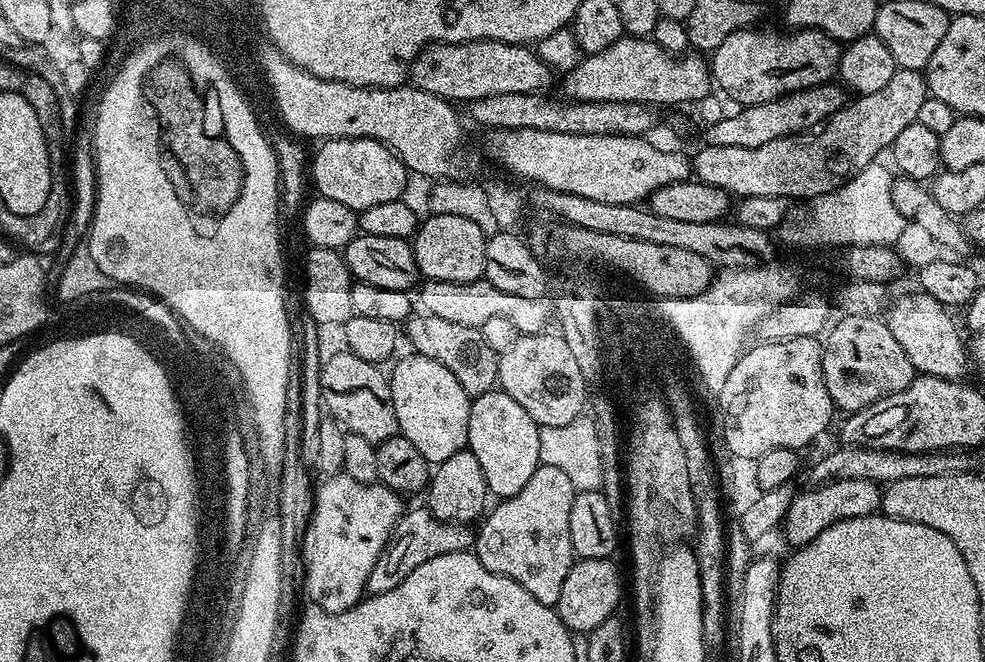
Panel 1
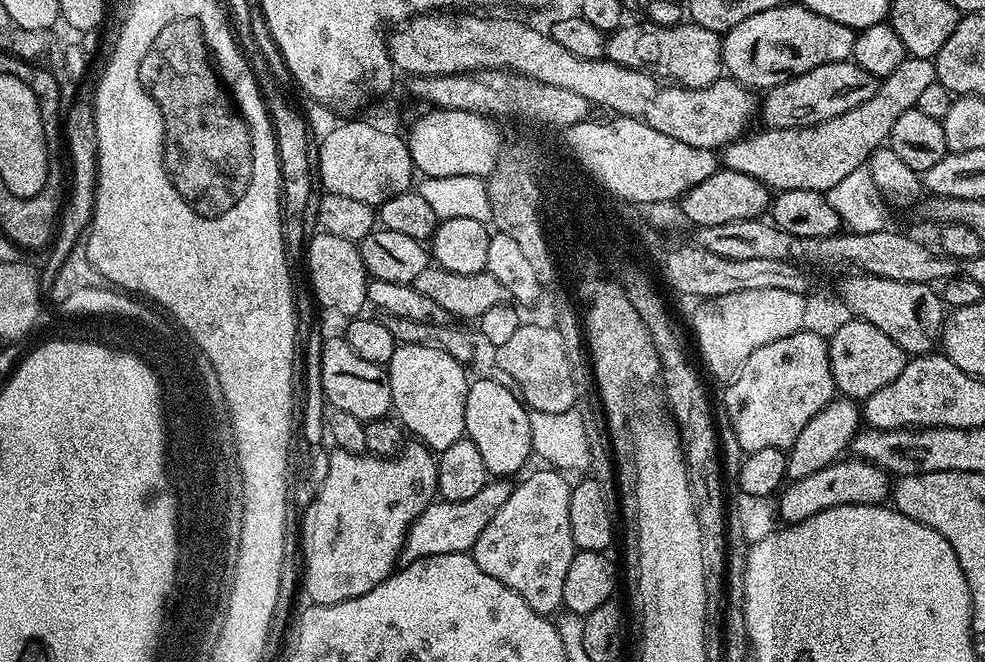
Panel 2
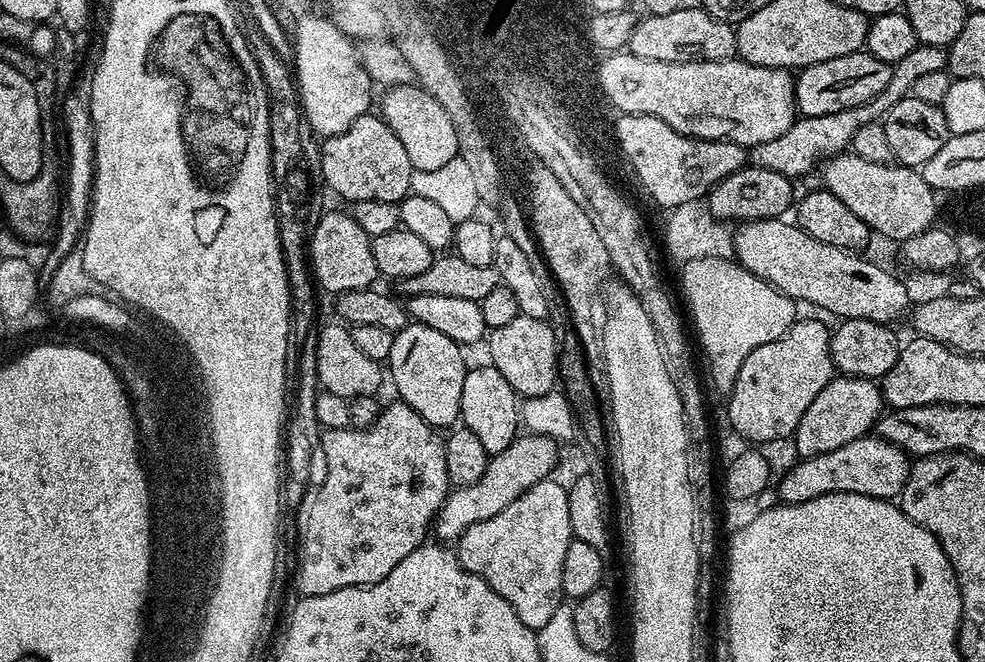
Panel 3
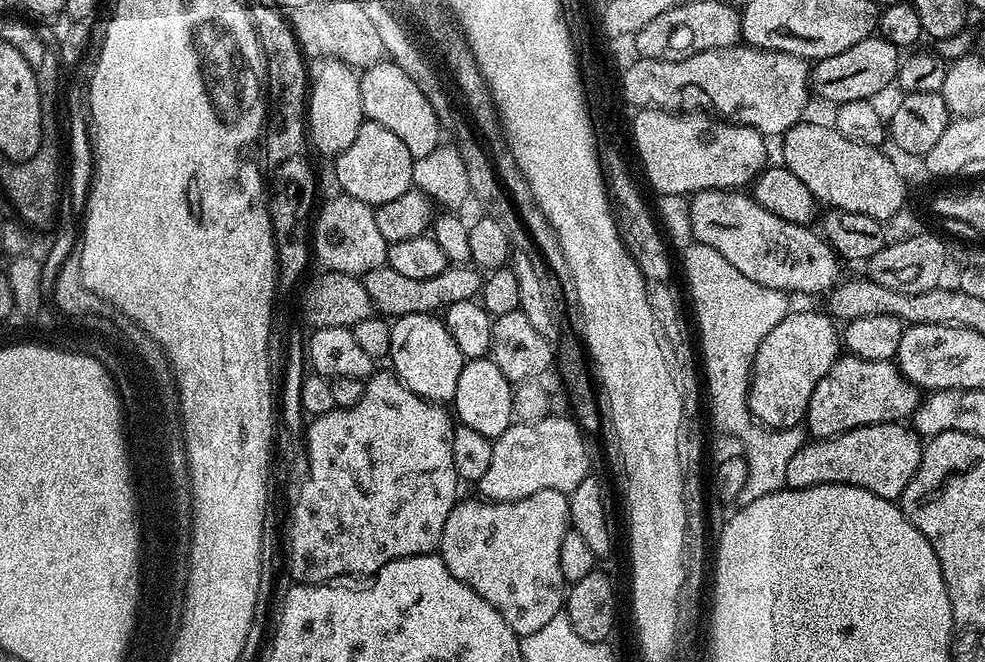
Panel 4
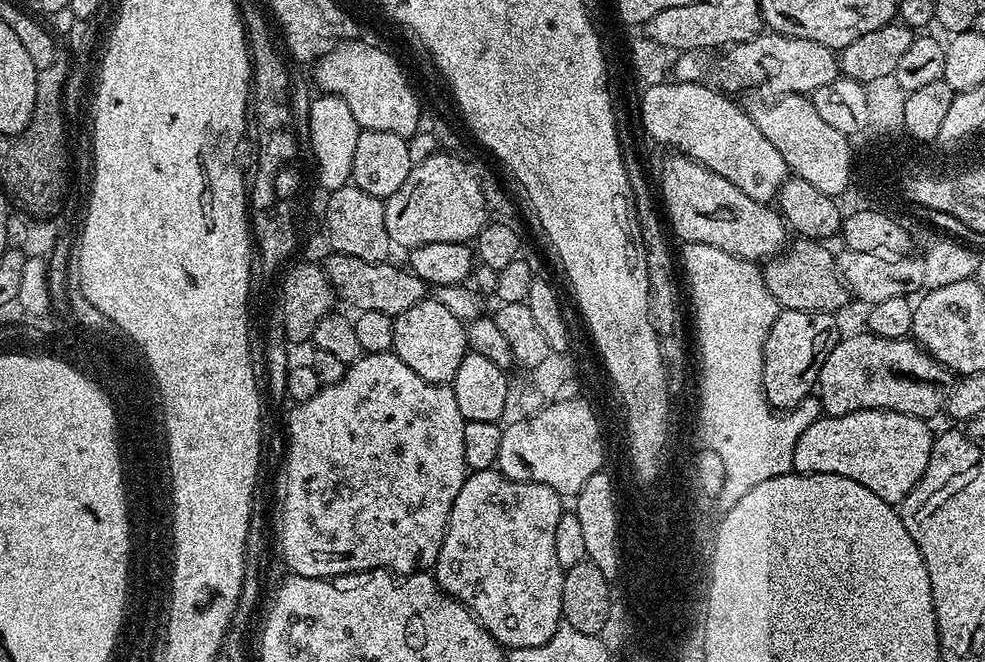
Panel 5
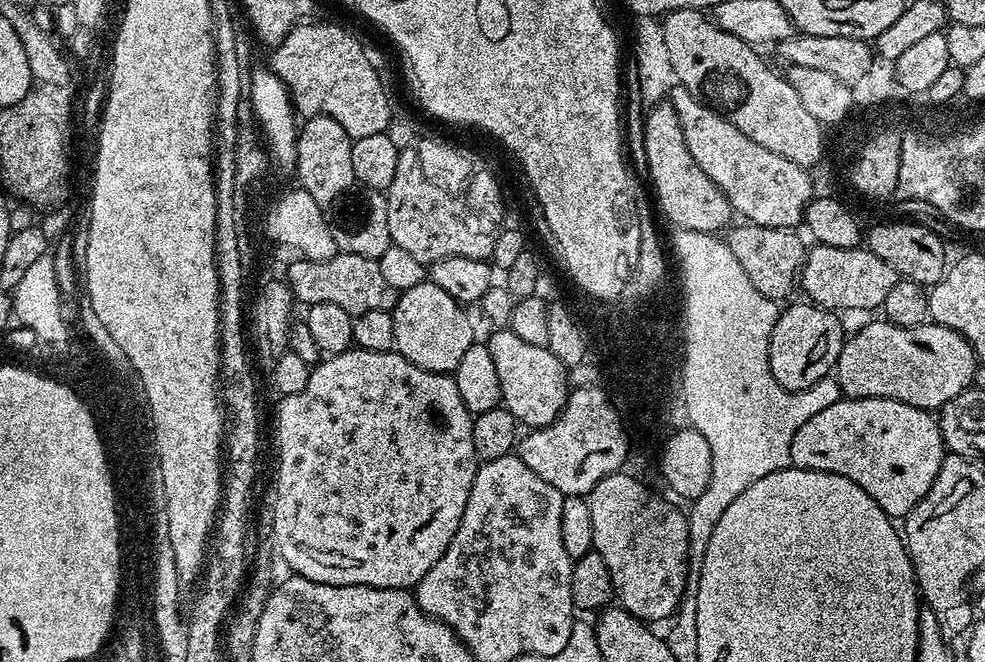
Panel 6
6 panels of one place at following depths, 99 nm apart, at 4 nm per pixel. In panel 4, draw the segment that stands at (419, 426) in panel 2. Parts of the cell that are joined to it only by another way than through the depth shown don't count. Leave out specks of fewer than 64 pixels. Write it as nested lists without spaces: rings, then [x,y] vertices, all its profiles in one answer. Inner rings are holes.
[[[431,312],[406,314],[395,317],[391,326],[390,350],[387,354],[387,359],[392,360],[391,371],[423,400],[447,405],[458,390],[458,374],[462,374],[462,366],[466,361],[462,350],[458,350],[458,342],[450,338],[450,330],[446,330],[443,319]]]

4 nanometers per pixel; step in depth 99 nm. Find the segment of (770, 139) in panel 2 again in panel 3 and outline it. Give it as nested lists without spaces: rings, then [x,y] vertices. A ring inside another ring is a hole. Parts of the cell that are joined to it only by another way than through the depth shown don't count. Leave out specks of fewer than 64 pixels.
[[[919,43],[912,53],[907,54],[894,64],[892,77],[882,90],[868,104],[863,104],[857,108],[847,108],[838,110],[834,114],[822,114],[821,116],[800,116],[786,134],[778,134],[774,142],[762,142],[751,149],[750,160],[755,167],[766,170],[778,170],[778,174],[786,174],[789,178],[804,176],[812,167],[819,165],[822,158],[829,156],[839,156],[851,145],[854,134],[867,124],[879,121],[885,112],[890,111],[902,97],[911,93],[914,82],[922,78],[922,74],[931,72],[943,72],[948,68],[948,52],[938,46]]]

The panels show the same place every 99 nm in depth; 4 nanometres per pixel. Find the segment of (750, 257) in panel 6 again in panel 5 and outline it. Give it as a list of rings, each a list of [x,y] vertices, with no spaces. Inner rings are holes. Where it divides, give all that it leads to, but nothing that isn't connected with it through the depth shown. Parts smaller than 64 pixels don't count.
[[[803,238],[795,241],[792,249],[781,251],[763,265],[762,277],[768,293],[776,299],[777,305],[784,310],[803,312],[835,313],[840,308],[849,307],[850,293],[844,287],[840,273],[836,271],[837,257],[823,243]]]

